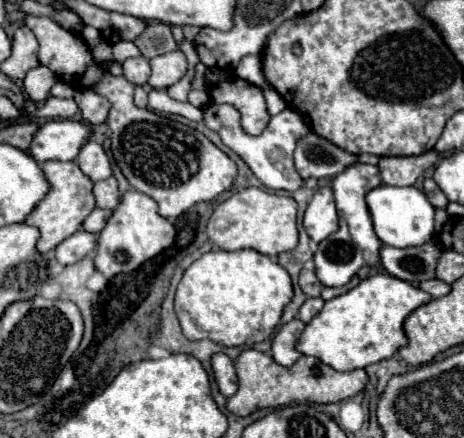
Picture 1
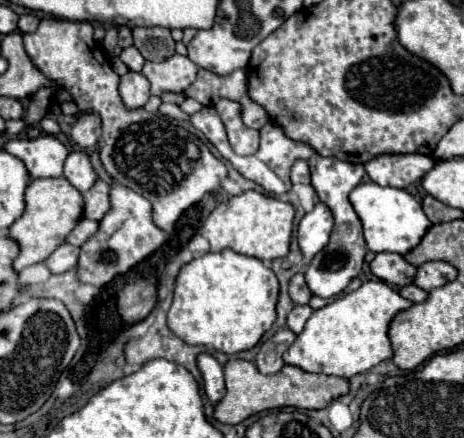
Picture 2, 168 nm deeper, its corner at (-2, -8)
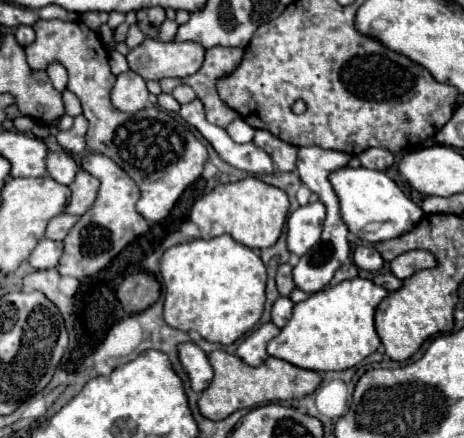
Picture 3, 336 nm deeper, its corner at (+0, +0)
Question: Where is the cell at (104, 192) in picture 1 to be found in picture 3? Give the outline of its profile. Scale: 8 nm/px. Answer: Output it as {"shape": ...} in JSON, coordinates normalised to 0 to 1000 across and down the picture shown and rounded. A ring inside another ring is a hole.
{"shape":[[[177,384],[164,393],[164,406],[159,416],[147,425],[151,429],[151,457],[138,475],[142,489],[164,489],[164,493],[177,493],[207,457],[207,443],[211,443],[211,411],[203,402],[194,402],[190,393],[181,393]]]}

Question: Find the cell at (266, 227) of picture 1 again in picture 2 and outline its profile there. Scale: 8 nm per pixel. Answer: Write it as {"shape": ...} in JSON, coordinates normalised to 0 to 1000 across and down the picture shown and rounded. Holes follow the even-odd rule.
{"shape":[[[534,434],[517,447],[500,447],[483,466],[470,466],[444,498],[435,516],[435,539],[453,553],[453,575],[478,575],[496,566],[513,580],[547,584],[556,594],[591,594],[621,580],[629,548],[629,516],[634,516],[629,466]]]}

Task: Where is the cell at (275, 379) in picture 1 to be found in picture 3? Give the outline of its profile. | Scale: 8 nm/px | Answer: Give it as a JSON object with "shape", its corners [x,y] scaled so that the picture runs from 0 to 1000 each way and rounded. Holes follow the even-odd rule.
{"shape":[[[461,799],[448,808],[448,822],[457,831],[461,863],[453,868],[448,886],[431,900],[431,913],[427,913],[431,945],[448,959],[483,959],[517,932],[547,932],[569,918],[655,909],[672,900],[690,877],[685,849],[642,840],[603,817],[578,817],[569,831],[543,840],[504,808],[491,808],[483,799]]]}

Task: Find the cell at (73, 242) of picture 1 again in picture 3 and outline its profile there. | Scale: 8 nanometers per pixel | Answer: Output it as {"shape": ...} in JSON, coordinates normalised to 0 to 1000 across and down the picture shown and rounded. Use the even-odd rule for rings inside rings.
{"shape":[[[91,543],[91,548],[82,548],[78,566],[69,571],[60,603],[73,616],[108,616],[108,612],[121,612],[129,584],[134,584],[134,553]]]}

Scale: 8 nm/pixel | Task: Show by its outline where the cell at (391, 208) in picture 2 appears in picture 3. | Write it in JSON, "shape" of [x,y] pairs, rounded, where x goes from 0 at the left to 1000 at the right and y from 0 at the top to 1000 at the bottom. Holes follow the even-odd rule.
{"shape":[[[741,379],[707,402],[728,457],[733,457],[733,498],[746,521],[767,534],[784,553],[823,553],[853,543],[879,525],[888,525],[905,498],[914,493],[909,475],[901,475],[858,425],[819,388],[797,388],[784,379],[759,384]]]}

